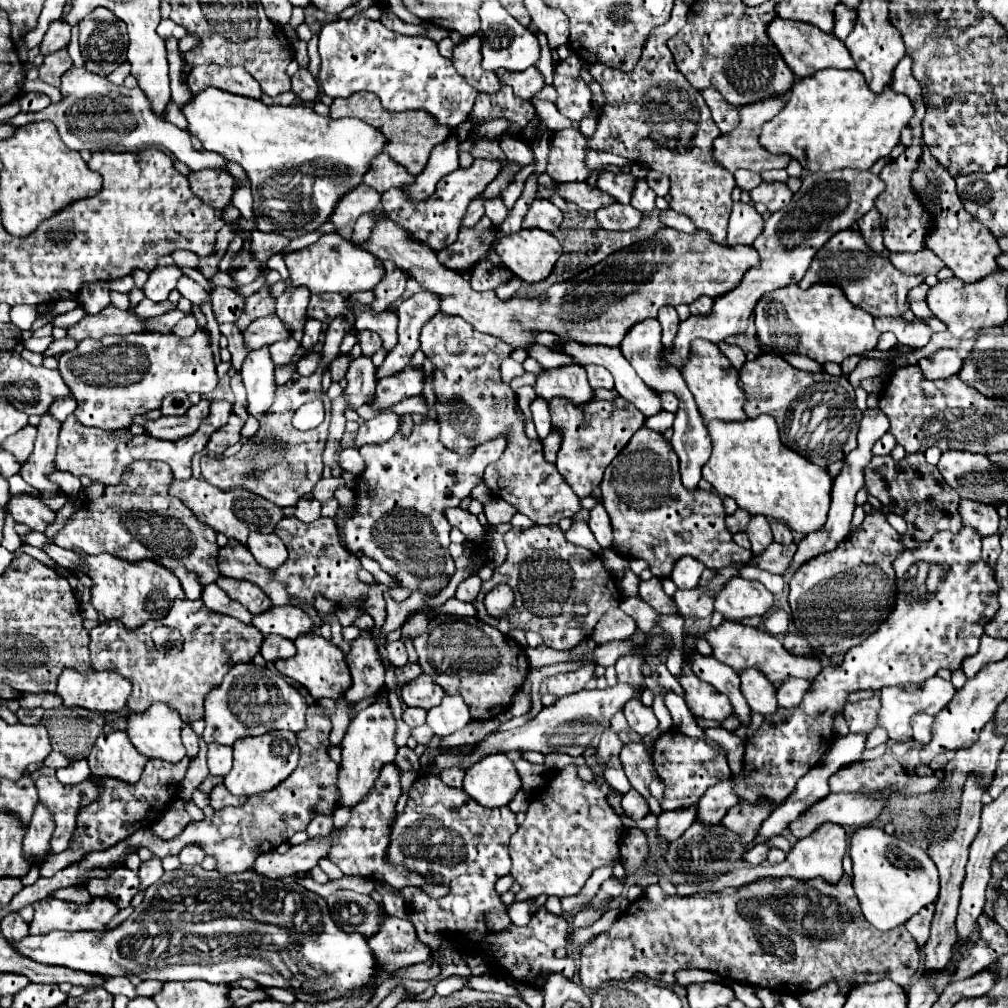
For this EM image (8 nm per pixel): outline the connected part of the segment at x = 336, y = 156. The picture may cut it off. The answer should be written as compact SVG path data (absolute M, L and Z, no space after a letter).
M214 87L194 95L182 111L190 123L188 133L196 137L206 151L222 153L228 161L242 165L250 181L252 169L330 163L328 167L334 167L334 185L342 185L344 195L362 181L372 159L378 157L386 145L386 137L364 121L322 117L306 105L264 105L262 101L224 93Z

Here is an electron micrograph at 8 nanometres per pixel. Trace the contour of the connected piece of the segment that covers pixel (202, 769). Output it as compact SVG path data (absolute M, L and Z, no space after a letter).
M200 736L199 753L192 759L190 769L188 769L188 773L186 773L186 777L184 777L182 785L180 785L180 797L182 797L182 799L190 799L192 791L194 791L194 789L206 779L206 775L208 775L207 747L208 744L202 739L202 736Z

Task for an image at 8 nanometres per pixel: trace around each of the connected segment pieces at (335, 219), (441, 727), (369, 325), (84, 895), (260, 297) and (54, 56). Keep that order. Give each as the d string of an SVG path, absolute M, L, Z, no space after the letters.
M362 183L354 191L350 191L344 199L338 201L336 211L332 215L332 223L338 227L338 233L344 239L350 239L356 219L362 213L372 211L378 203L380 203L380 193Z
M446 695L440 705L428 711L428 725L434 729L436 735L446 737L472 721L468 713L468 705L458 695Z
M356 305L352 307L352 313L356 313L356 329L368 329L372 333L378 333L382 339L382 349L390 353L398 343L398 315L384 311L374 313L368 305Z
M69 886L66 888L58 889L54 891L51 897L55 897L61 900L72 901L75 903L87 903L92 897L85 887Z
M260 289L258 293L254 293L252 297L246 299L246 309L244 309L244 313L240 315L240 319L236 321L236 325L244 331L254 319L266 317L266 315L274 313L274 303L276 303L276 299L270 297L268 289Z
M60 49L56 53L50 53L46 57L46 61L42 63L42 69L38 69L38 77L44 81L44 83L50 83L50 85L56 85L60 87L60 77L64 71L68 71L72 65L72 59L68 55L66 49Z

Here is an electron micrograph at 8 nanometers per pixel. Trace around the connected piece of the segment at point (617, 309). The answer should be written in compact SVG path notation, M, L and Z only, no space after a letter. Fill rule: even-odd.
M382 219L376 227L374 233L370 237L370 241L364 245L364 249L368 249L370 253L374 253L378 259L390 259L396 263L398 269L402 269L404 273L408 273L410 277L414 277L426 291L436 293L442 301L440 301L440 311L448 313L448 315L458 315L464 321L468 321L474 329L500 337L502 341L506 341L512 349L524 349L528 351L536 341L534 341L534 333L538 331L548 331L548 333L556 333L556 337L566 337L566 341L574 341L580 345L608 345L608 347L618 347L624 339L624 335L628 333L630 327L634 327L638 321L644 321L648 317L656 317L658 309L664 305L690 305L692 301L696 301L702 295L708 297L722 297L722 293L734 289L738 285L738 281L742 281L742 275L758 265L758 253L754 247L726 247L726 245L718 245L710 239L710 233L706 231L696 231L694 235L690 233L682 233L676 229L662 229L658 231L654 237L634 245L632 249L626 251L618 251L608 255L602 263L574 275L568 281L556 283L552 285L544 295L536 297L536 299L518 299L512 297L508 301L500 301L496 297L494 291L474 291L470 287L470 279L454 273L450 269L446 269L438 259L436 253L432 249L426 249L426 245L420 245L418 241L414 241L402 227L398 227L394 221L390 219ZM628 277L642 277L642 281L624 281Z

